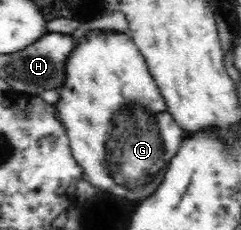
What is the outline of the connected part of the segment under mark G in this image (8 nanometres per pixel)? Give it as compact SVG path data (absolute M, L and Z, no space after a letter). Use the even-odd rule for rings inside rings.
M100 30L98 33L90 33L84 39L80 39L78 45L65 57L65 62L62 64L63 80L61 86L57 89L58 100L55 103L55 111L57 118L64 124L65 131L69 138L69 147L71 153L76 159L76 162L82 167L83 177L92 185L104 192L114 194L117 201L121 198L128 199L128 201L140 201L146 196L152 195L157 189L156 183L162 183L162 175L158 175L160 171L166 171L168 167L168 159L172 159L172 155L176 155L176 151L180 149L181 140L183 139L183 130L178 126L178 122L174 121L172 114L168 112L168 106L164 101L164 96L160 94L158 85L152 77L151 72L147 66L147 60L140 53L139 48L130 39L126 33L118 33L116 30L104 31Z

